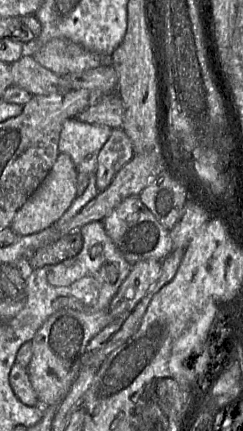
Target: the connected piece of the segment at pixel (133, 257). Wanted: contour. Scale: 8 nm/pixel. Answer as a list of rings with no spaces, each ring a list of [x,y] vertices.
[[[138,196],[123,200],[102,222],[107,235],[131,265],[148,259],[162,261],[173,250],[170,231],[157,220]]]

